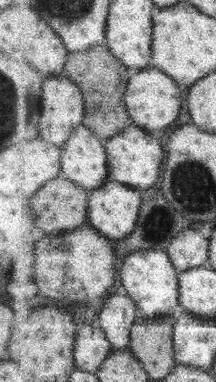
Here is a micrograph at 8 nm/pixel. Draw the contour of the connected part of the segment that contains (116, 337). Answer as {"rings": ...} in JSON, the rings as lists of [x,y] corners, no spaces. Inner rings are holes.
{"rings":[[[115,294],[106,298],[98,323],[106,331],[115,350],[126,350],[130,346],[131,329],[137,320],[137,304],[127,294]]]}

